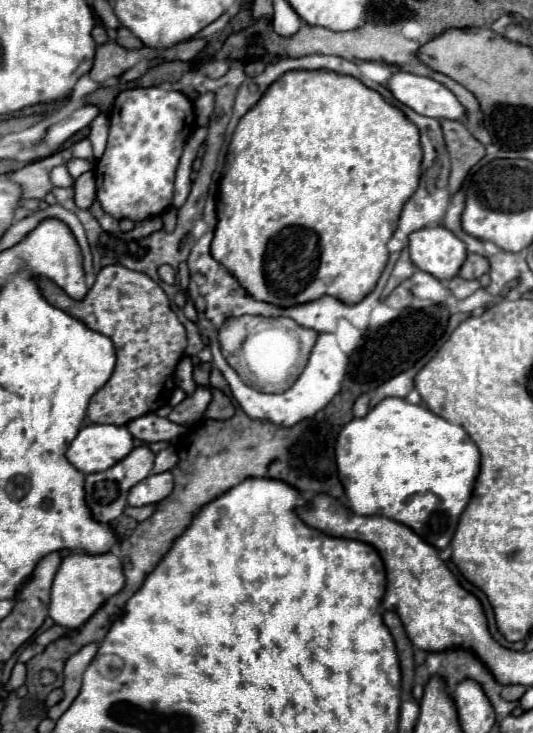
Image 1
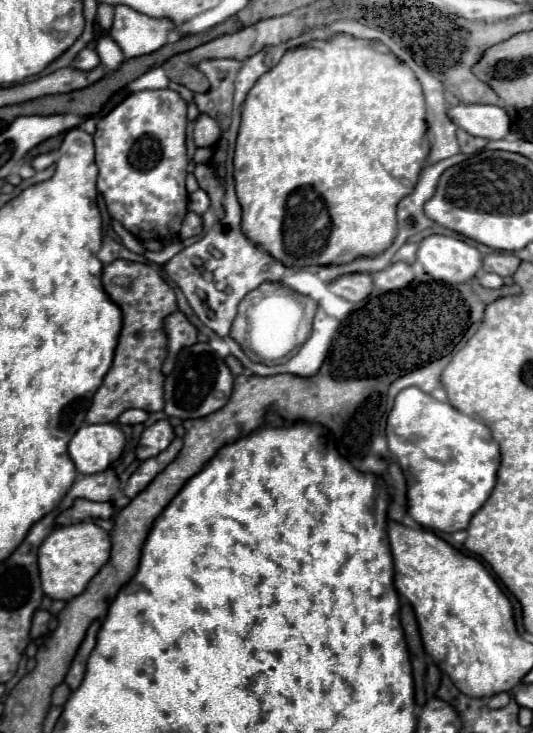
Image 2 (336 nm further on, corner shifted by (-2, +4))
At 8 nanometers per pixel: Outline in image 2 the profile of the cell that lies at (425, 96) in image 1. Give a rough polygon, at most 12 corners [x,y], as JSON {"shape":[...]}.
{"shape":[[452,105],[466,133],[502,139],[510,117],[496,105]]}

